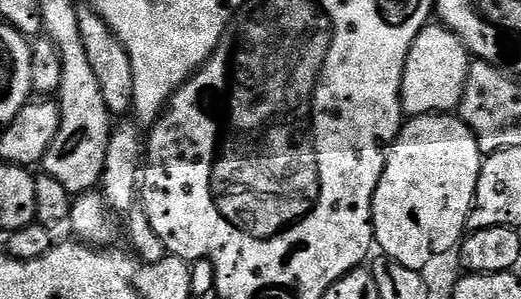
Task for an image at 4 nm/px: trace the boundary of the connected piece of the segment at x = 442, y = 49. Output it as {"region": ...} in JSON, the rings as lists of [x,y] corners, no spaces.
{"region":[[[440,24],[424,26],[407,52],[401,81],[401,108],[406,115],[447,114],[461,105],[471,55],[455,32]]]}

